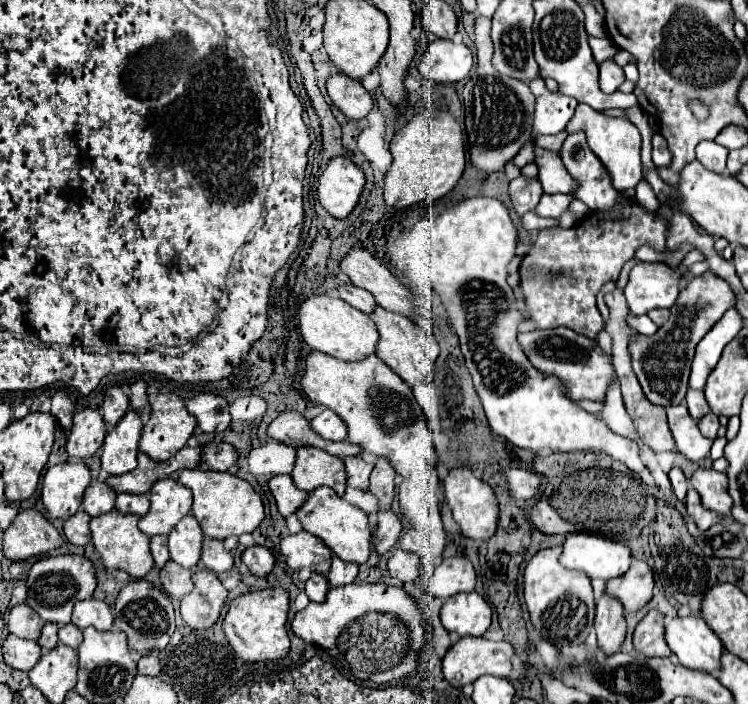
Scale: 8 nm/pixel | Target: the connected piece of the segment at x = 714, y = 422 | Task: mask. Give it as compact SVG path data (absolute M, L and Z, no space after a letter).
M716 414L704 416L704 418L698 422L698 426L700 426L700 432L702 432L706 438L714 440L714 438L718 436L718 416L716 416Z

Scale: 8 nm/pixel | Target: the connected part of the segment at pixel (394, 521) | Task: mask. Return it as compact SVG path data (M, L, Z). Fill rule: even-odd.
M380 510L378 512L378 528L376 528L378 542L374 544L374 550L378 552L378 556L382 556L384 552L388 552L394 546L400 532L402 532L402 524L400 524L398 516L392 510L388 510L388 512Z

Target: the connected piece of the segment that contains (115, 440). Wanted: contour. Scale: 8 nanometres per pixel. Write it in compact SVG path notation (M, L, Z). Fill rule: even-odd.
M128 410L126 416L110 430L102 446L102 470L108 474L126 474L136 468L138 440L142 432L140 416L134 410Z

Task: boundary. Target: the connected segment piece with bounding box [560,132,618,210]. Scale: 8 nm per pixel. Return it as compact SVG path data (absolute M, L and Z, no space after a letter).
M584 132L568 134L560 148L560 158L568 174L578 182L578 188L572 192L572 196L582 200L590 210L610 210L610 204L618 200L618 192L610 188L606 170L590 152Z

